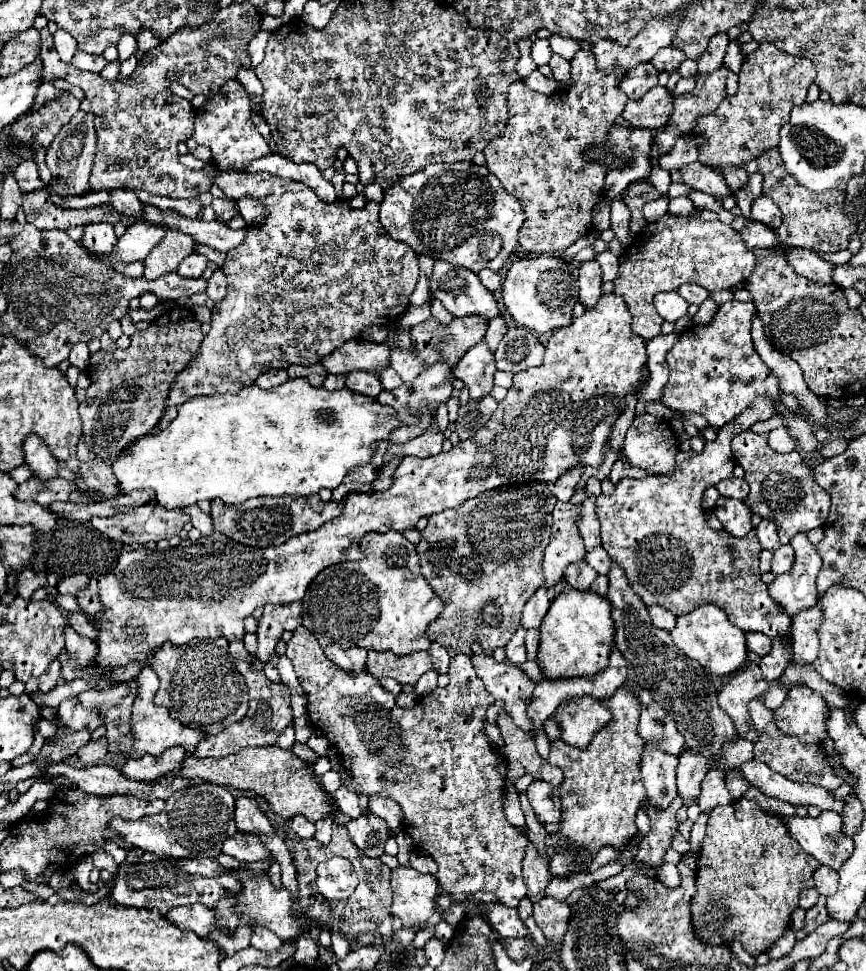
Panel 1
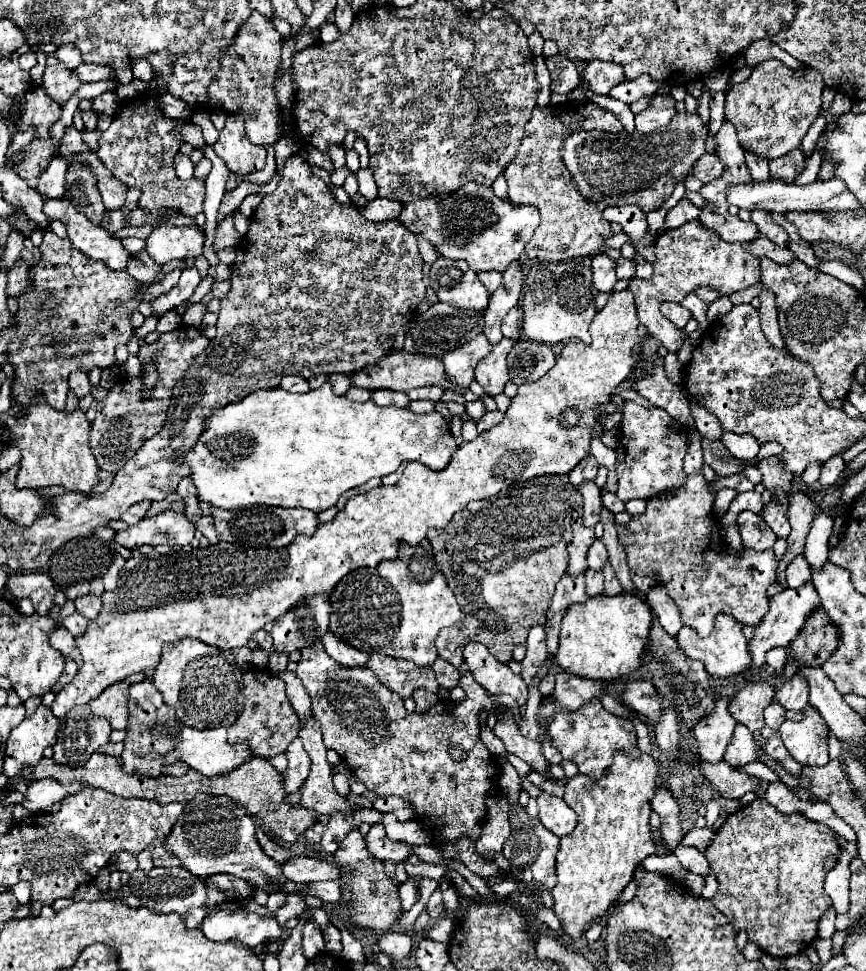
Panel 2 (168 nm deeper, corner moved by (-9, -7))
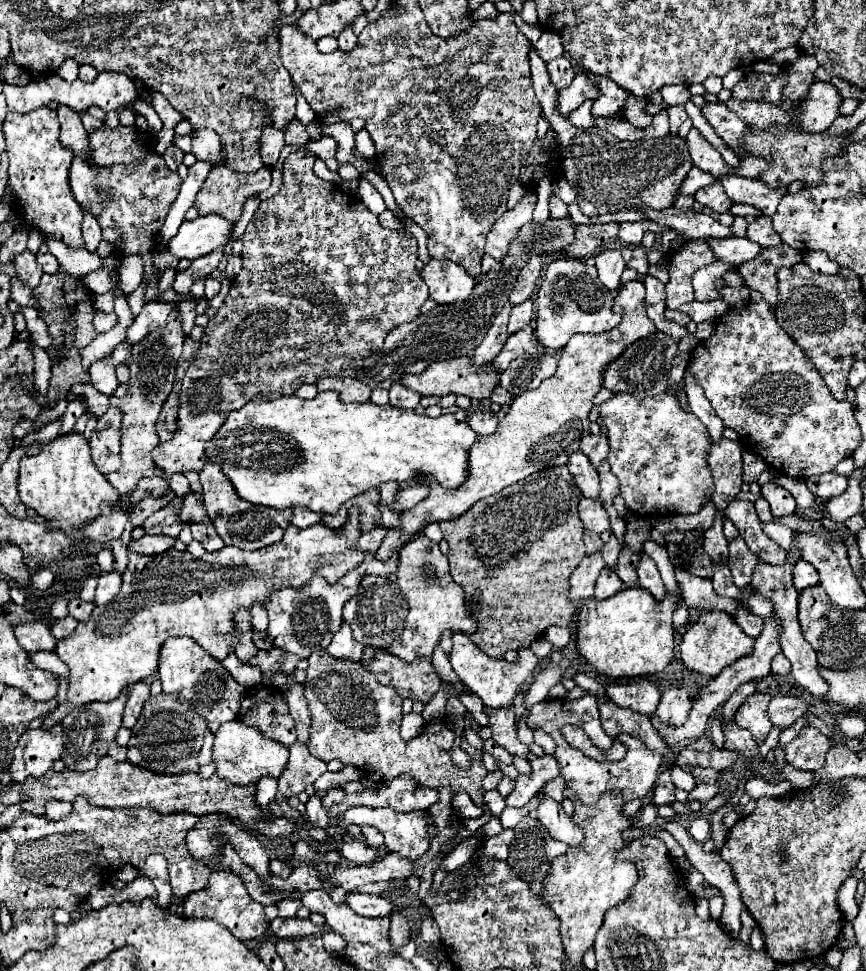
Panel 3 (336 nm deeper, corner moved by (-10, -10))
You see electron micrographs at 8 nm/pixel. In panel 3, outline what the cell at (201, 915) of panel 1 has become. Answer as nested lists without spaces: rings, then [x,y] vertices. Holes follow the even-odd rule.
[[[274,918],[272,920],[272,934],[276,938],[300,938],[300,936],[312,936],[312,934],[322,934],[326,926],[316,926],[310,920],[300,920],[300,918]]]

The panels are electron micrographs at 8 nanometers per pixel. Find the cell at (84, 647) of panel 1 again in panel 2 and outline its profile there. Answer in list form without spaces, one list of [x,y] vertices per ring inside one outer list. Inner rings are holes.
[[[65,627],[55,629],[55,635],[51,635],[51,645],[53,645],[55,649],[59,649],[65,657],[71,657],[77,665],[81,663],[79,649],[75,649],[75,637],[73,637]]]

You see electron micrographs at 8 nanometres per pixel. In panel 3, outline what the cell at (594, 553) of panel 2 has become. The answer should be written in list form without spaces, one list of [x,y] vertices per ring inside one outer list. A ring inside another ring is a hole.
[[[584,530],[584,542],[586,542],[586,554],[592,554],[592,552],[602,548],[602,540],[600,540],[600,536],[596,532]]]

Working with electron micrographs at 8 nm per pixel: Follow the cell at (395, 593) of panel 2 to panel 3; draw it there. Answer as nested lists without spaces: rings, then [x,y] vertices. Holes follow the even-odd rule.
[[[424,534],[410,540],[400,550],[400,566],[396,574],[390,576],[366,576],[360,584],[358,594],[344,606],[344,622],[352,626],[352,634],[364,646],[382,648],[406,662],[412,662],[420,656],[430,656],[434,646],[440,642],[444,630],[474,634],[476,632],[476,618],[472,618],[470,610],[464,602],[464,588],[456,584],[448,570],[448,558],[440,552],[438,544],[428,540]]]

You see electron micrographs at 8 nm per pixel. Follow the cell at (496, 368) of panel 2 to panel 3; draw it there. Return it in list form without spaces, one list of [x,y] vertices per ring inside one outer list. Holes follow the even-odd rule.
[[[524,326],[524,330],[508,336],[502,352],[492,360],[492,366],[494,366],[498,372],[502,372],[502,370],[508,368],[508,364],[510,364],[514,358],[518,358],[518,356],[522,356],[522,354],[526,354],[526,352],[530,352],[530,350],[538,350],[538,340],[536,340],[536,336],[534,336],[532,326]]]

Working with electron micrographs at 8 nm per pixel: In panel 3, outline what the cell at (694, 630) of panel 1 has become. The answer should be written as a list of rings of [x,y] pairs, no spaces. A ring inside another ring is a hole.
[[[706,610],[700,614],[700,620],[696,620],[696,624],[690,624],[686,634],[682,636],[682,644],[680,644],[680,652],[682,652],[682,660],[684,664],[694,670],[700,672],[704,676],[718,676],[722,672],[722,668],[734,664],[738,658],[748,656],[754,648],[754,638],[746,636],[742,632],[742,628],[734,622],[732,616],[718,612],[718,610]]]

